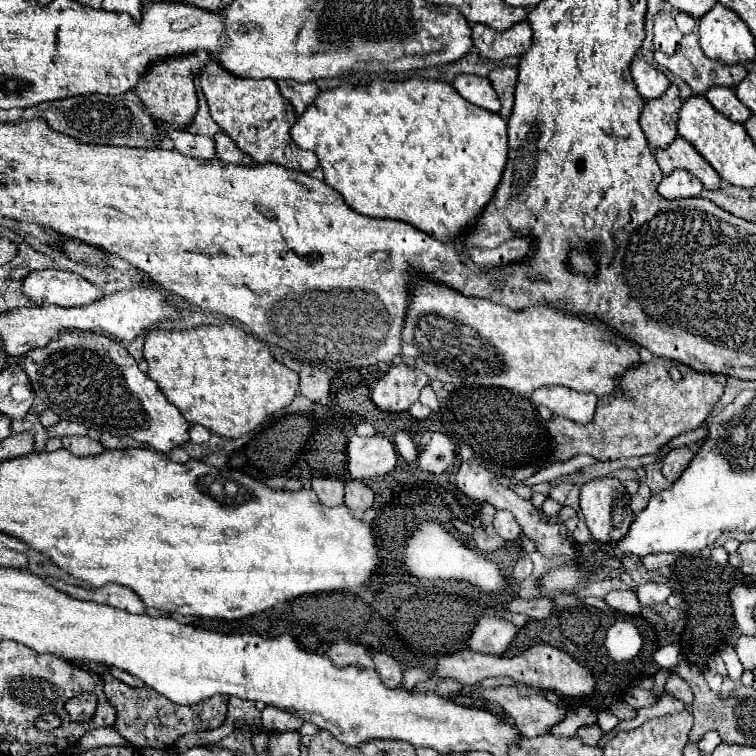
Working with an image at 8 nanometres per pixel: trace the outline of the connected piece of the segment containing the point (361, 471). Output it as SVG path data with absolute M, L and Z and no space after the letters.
M352 435L346 447L346 467L352 479L372 479L386 475L396 465L396 449L386 437Z

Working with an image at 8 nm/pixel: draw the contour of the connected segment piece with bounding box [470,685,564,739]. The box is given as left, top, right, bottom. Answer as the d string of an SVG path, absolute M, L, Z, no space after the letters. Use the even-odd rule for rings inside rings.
M530 685L494 687L494 689L470 689L472 695L482 697L490 703L498 703L504 713L512 719L520 735L532 739L548 733L548 729L564 719L564 709L550 703L540 689Z

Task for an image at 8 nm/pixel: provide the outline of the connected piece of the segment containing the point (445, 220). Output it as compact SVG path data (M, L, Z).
M408 79L404 83L392 83L392 81L372 81L366 87L350 87L350 85L342 85L336 87L332 91L322 91L316 101L306 109L304 115L298 117L296 125L290 129L292 141L302 147L302 149L312 149L318 159L320 159L320 167L324 171L324 183L330 185L332 189L336 189L344 201L358 213L366 215L366 217L378 217L378 219L400 219L404 223L414 225L416 229L428 233L430 237L436 237L438 241L452 245L454 249L460 249L464 253L468 253L476 265L482 267L506 267L506 265L514 265L514 263L524 263L528 255L532 255L534 251L534 237L512 237L512 241L496 247L496 249L468 249L466 247L466 237L470 233L470 229L476 225L476 219L482 215L484 207L488 205L488 201L492 201L498 183L502 181L502 173L506 169L508 163L508 125L506 121L498 115L498 113L490 113L486 109L478 109L476 105L464 101L452 85L442 83L442 81L430 81L430 79Z

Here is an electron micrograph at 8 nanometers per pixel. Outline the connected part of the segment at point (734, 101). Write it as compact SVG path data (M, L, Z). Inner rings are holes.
M712 87L708 93L706 93L706 99L712 103L714 109L718 109L724 117L736 121L736 123L744 123L748 121L748 117L752 115L750 109L746 105L742 105L738 101L738 97L734 95L732 89L728 87Z

